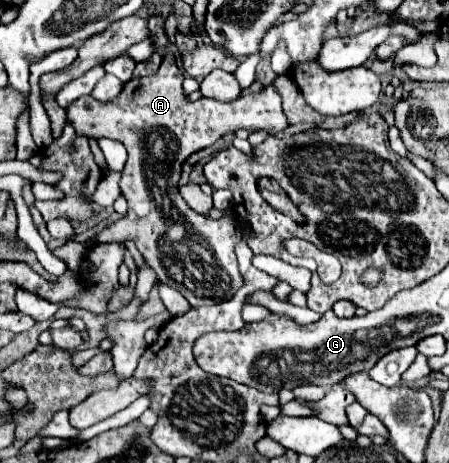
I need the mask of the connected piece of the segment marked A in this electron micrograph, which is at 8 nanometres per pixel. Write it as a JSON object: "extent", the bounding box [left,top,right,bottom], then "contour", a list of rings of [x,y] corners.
{"extent":[67,54,289,308],"contour":[[[167,54],[157,74],[131,78],[123,92],[109,104],[97,102],[93,96],[75,100],[67,108],[67,120],[75,126],[77,134],[119,140],[129,152],[119,182],[129,204],[127,216],[101,230],[97,242],[131,240],[155,270],[157,278],[179,290],[187,302],[197,308],[225,302],[245,284],[235,256],[235,244],[241,240],[241,224],[231,218],[213,220],[193,212],[177,188],[181,164],[189,154],[215,144],[223,134],[241,128],[247,132],[265,130],[279,134],[287,128],[289,120],[283,112],[281,96],[271,84],[261,92],[249,92],[225,104],[211,98],[187,102],[181,82],[183,72],[175,64],[173,54]]]}

